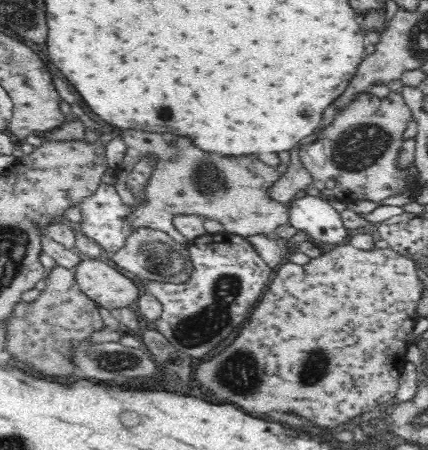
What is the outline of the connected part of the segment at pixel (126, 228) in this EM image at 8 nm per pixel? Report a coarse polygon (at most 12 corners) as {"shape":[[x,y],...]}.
{"shape":[[100,184],[78,208],[86,240],[106,256],[136,234],[112,186]]}

